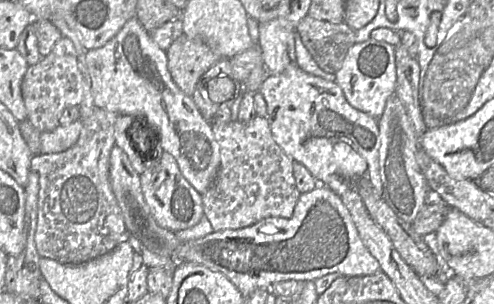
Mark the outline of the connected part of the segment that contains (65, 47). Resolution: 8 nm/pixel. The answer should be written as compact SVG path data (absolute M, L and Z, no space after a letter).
M60 38L51 52L43 57L37 64L28 67L21 83L21 92L27 111L27 120L40 132L50 132L59 125L62 112L72 106L79 106L84 95L84 79L79 67L78 53L73 42L66 38Z

